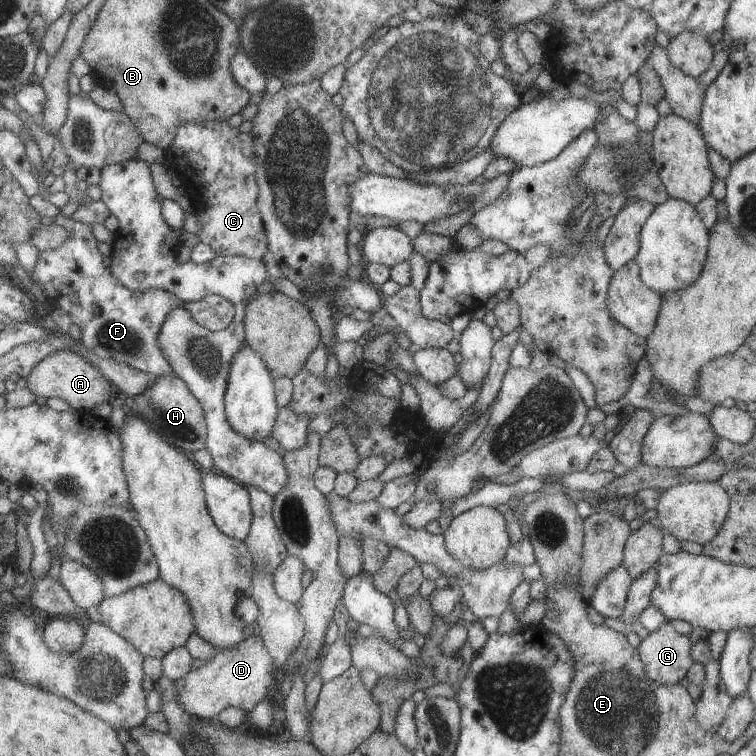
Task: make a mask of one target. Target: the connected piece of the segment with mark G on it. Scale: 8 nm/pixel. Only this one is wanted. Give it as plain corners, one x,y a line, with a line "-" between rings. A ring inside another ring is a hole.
667,620
642,638
638,647
647,678
660,685
677,683
694,663
689,637
675,632

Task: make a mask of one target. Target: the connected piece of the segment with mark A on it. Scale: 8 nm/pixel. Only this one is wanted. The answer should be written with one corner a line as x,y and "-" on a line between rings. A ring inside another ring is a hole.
67,347
44,356
34,364
26,376
26,387
29,392
41,398
61,398
69,404
71,409
78,410
87,416
93,407
106,402
114,391
114,387
95,366

